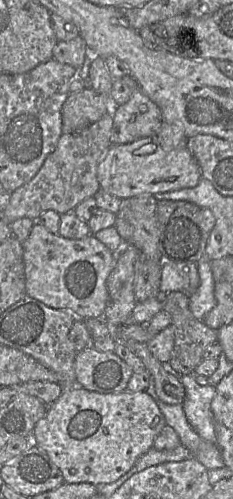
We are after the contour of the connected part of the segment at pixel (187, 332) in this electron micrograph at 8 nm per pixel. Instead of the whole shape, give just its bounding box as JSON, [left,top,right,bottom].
[161,291,217,375]

